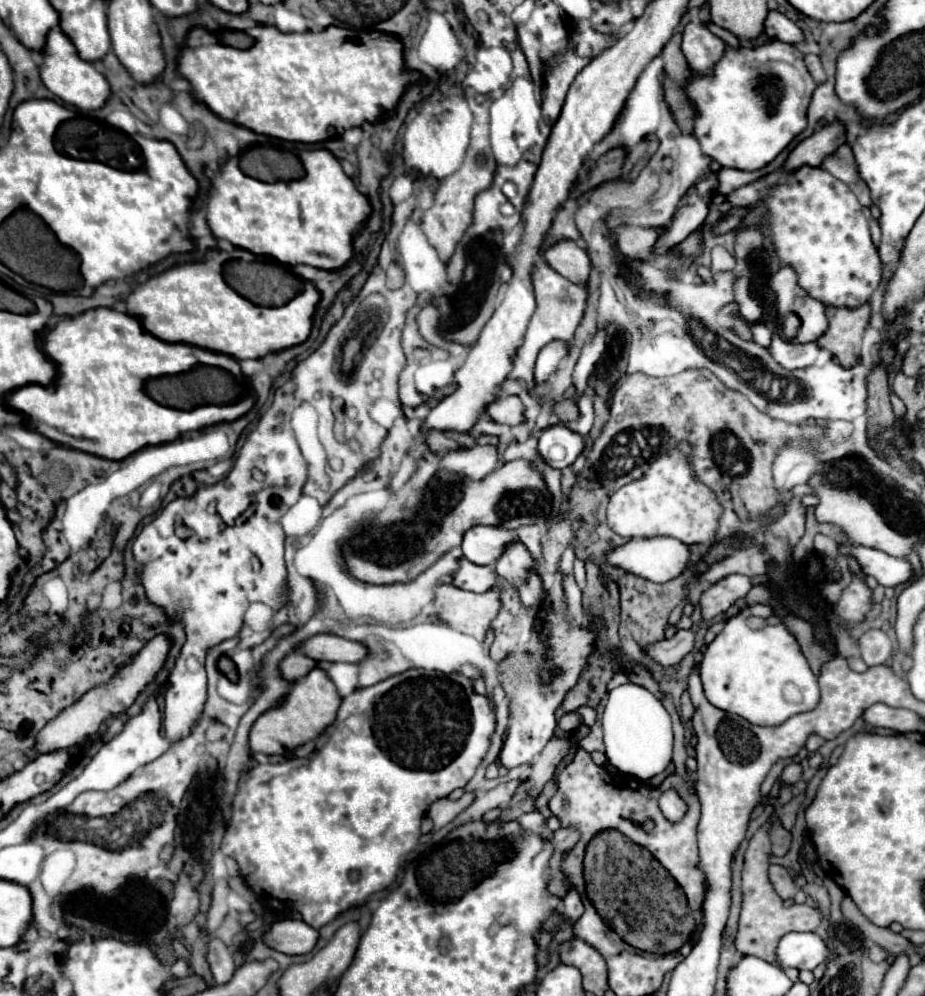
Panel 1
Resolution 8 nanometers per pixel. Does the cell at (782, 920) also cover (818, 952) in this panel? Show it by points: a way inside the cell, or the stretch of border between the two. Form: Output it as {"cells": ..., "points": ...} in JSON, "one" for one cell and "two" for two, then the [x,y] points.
{"cells":"two","points":[[780,965],[779,960],[777,959],[777,949],[780,940],[786,934],[789,934],[790,932],[817,931]]}

